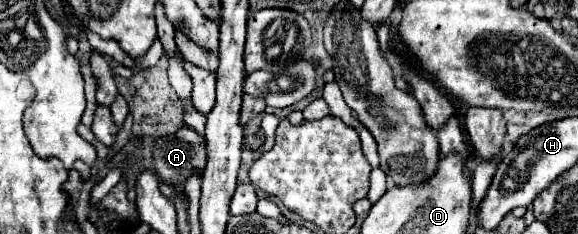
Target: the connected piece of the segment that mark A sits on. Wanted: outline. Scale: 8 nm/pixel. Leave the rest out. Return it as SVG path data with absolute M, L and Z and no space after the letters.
M184 125L154 141L152 157L156 175L168 185L184 185L194 171L204 173L208 161L206 153L206 139L196 129Z

